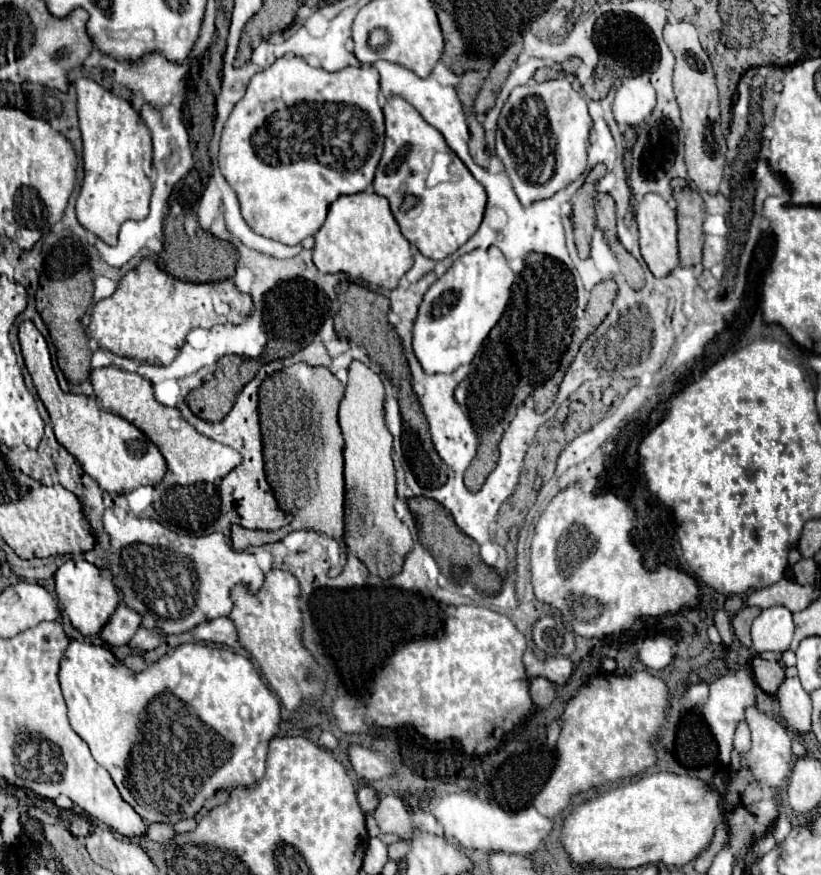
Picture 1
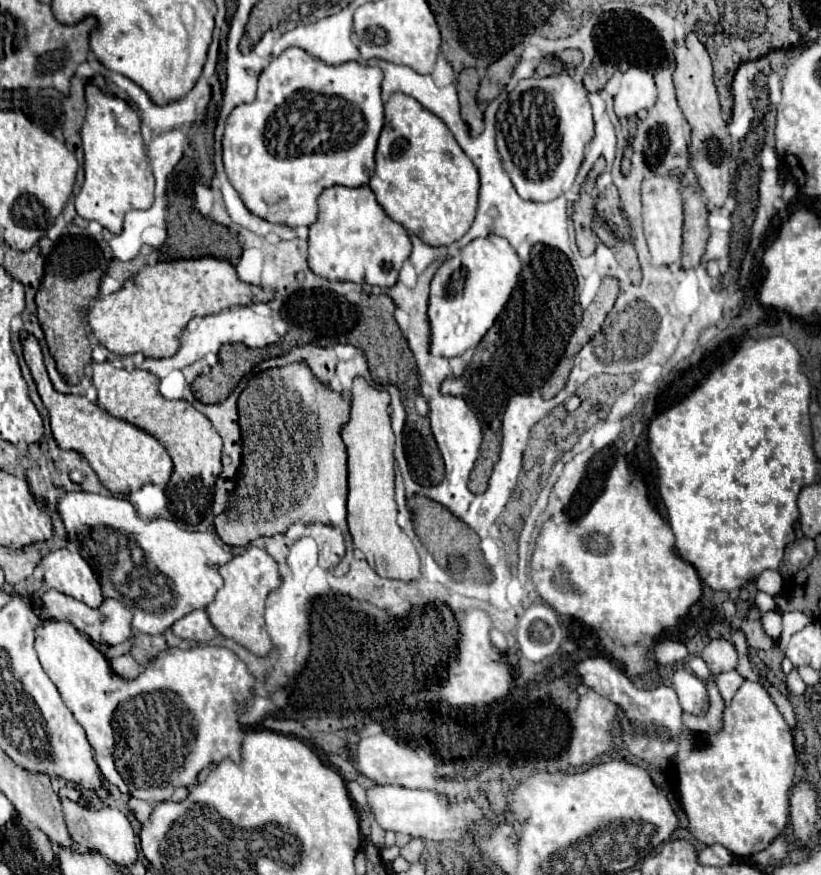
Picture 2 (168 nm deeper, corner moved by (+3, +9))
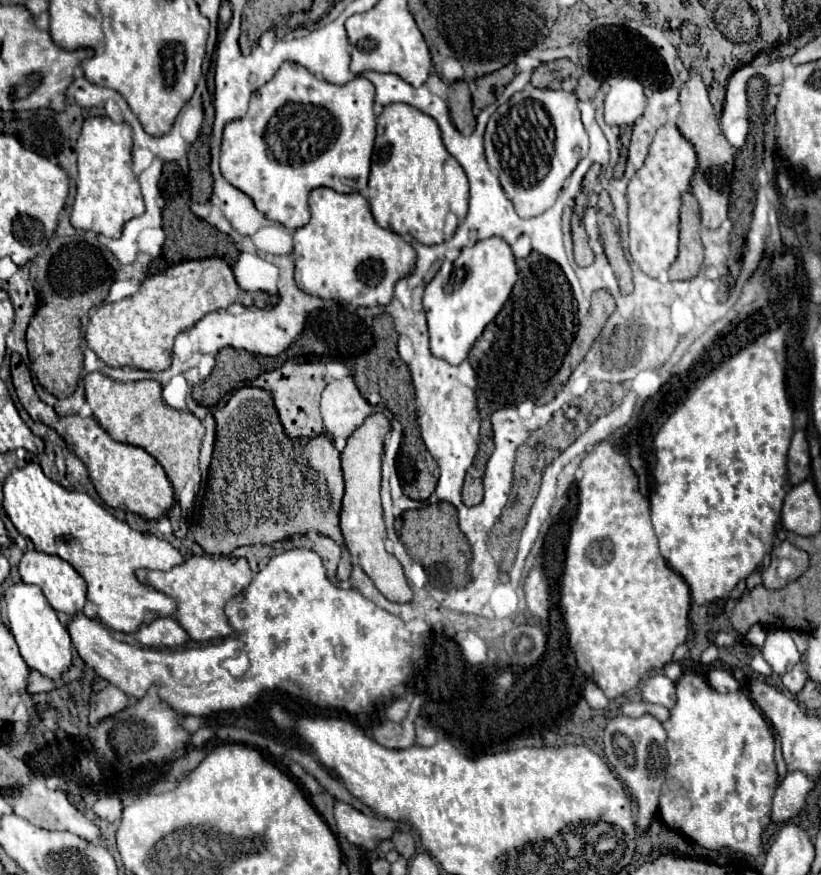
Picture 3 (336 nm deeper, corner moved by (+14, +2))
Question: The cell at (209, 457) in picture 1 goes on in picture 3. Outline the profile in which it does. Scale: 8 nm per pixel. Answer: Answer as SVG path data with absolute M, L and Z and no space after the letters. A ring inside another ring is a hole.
M88 373L84 377L86 387L86 401L94 411L96 421L100 427L120 443L130 443L136 447L146 449L166 471L172 487L174 499L178 507L172 507L168 519L172 521L178 535L186 535L186 511L188 507L182 505L182 499L190 499L186 493L186 485L200 485L200 469L198 469L198 455L200 443L204 437L204 425L198 417L186 411L172 409L162 399L162 385L160 381L136 381L136 383L120 383L112 381L102 373Z

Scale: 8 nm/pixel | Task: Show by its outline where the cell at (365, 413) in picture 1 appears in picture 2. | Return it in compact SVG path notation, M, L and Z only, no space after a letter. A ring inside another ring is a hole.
M363 376L353 380L349 420L341 426L341 438L349 454L349 498L347 522L353 544L365 554L369 566L383 578L415 580L419 576L419 554L397 524L395 504L395 436L389 420L389 392L371 386Z

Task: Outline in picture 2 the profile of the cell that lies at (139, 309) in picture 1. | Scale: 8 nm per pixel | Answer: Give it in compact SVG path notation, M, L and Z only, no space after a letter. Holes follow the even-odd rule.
M171 260L145 266L125 280L121 290L101 296L89 310L89 324L95 338L113 354L143 352L149 358L167 358L177 352L179 338L191 318L219 314L225 308L253 302L259 302L259 286L241 282L227 260Z

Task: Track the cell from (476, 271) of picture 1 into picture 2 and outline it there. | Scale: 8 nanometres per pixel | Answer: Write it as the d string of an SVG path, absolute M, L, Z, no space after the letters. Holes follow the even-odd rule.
M489 234L475 238L461 252L441 264L431 280L427 320L429 320L429 352L433 356L453 358L461 356L479 344L485 332L507 304L521 272L519 258L509 242L501 236Z

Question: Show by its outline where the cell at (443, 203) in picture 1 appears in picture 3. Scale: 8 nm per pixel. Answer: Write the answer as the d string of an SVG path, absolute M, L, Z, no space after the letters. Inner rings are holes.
M394 103L384 107L378 117L376 125L376 145L372 153L372 169L370 169L370 183L368 183L368 203L376 223L384 229L390 229L398 235L410 233L424 245L444 243L444 219L448 213L456 213L458 219L468 211L468 179L460 163L446 151L438 123L422 113L416 107L406 103Z

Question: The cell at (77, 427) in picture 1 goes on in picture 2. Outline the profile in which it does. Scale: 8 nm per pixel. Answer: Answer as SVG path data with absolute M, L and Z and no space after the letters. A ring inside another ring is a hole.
M23 330L21 344L23 344L25 362L35 378L39 396L41 396L45 408L49 410L53 438L59 444L59 448L75 450L75 452L83 454L87 458L87 462L91 464L91 468L95 470L95 474L99 476L101 484L115 494L129 494L147 482L153 482L157 486L165 486L169 482L169 476L173 472L173 462L171 462L167 450L151 434L147 434L145 430L141 430L125 420L113 418L107 410L99 408L85 396L57 392L53 388L47 368L43 364L43 352L41 352L39 340L33 334Z

